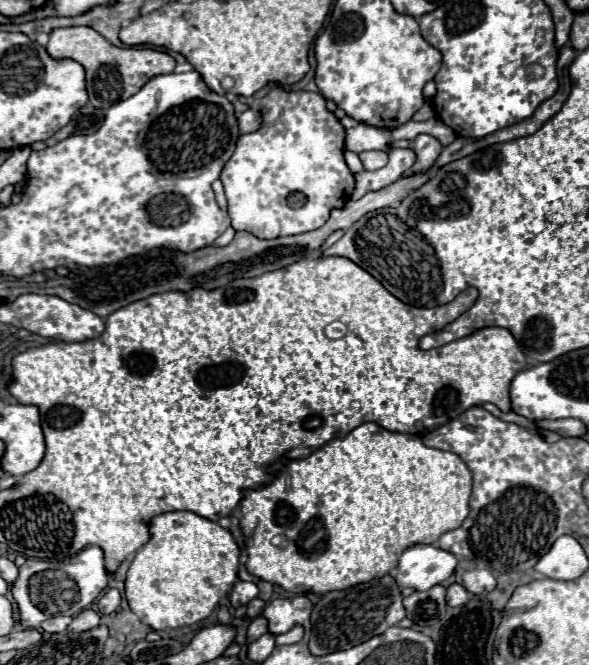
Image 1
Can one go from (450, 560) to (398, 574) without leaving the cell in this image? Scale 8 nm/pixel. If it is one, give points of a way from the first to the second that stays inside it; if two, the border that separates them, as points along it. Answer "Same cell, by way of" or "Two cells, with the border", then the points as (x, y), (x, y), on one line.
Same cell, by way of (429, 560), (410, 578)

